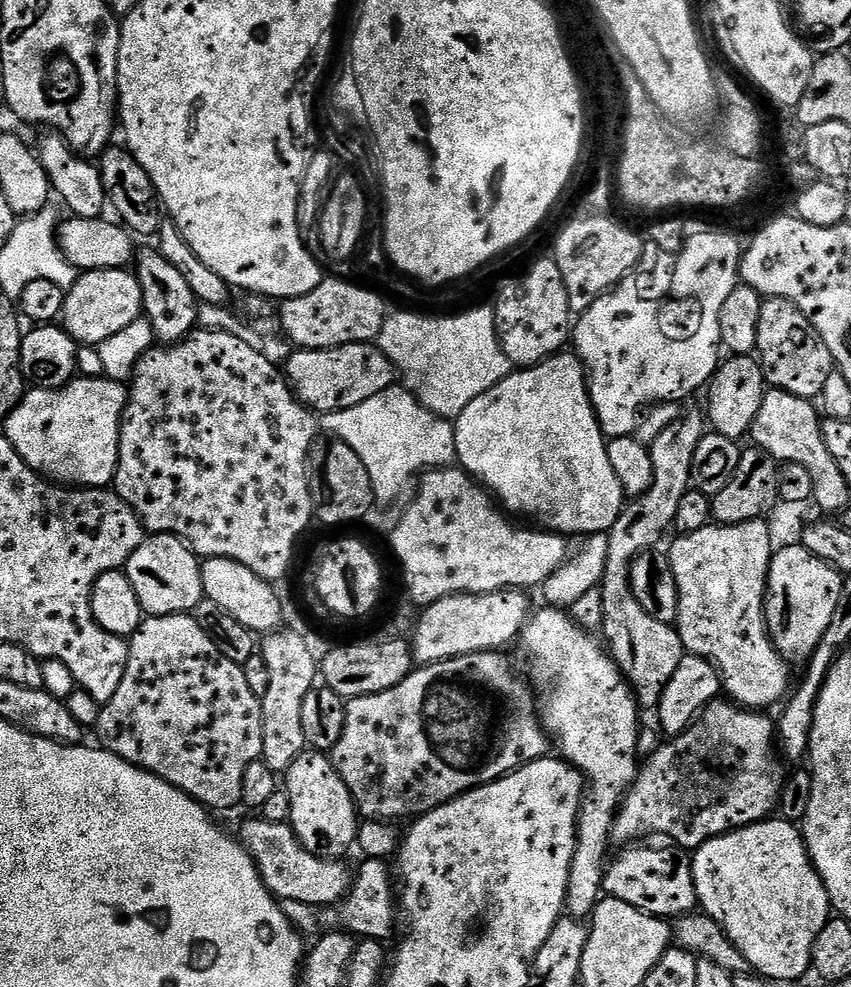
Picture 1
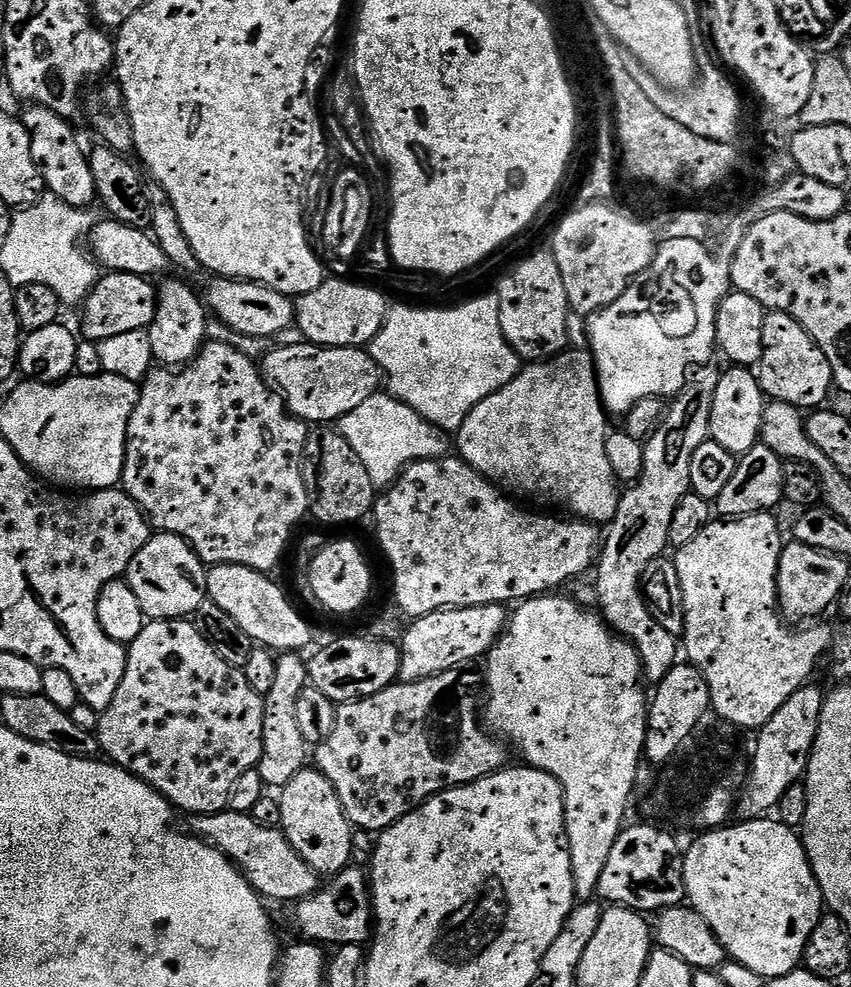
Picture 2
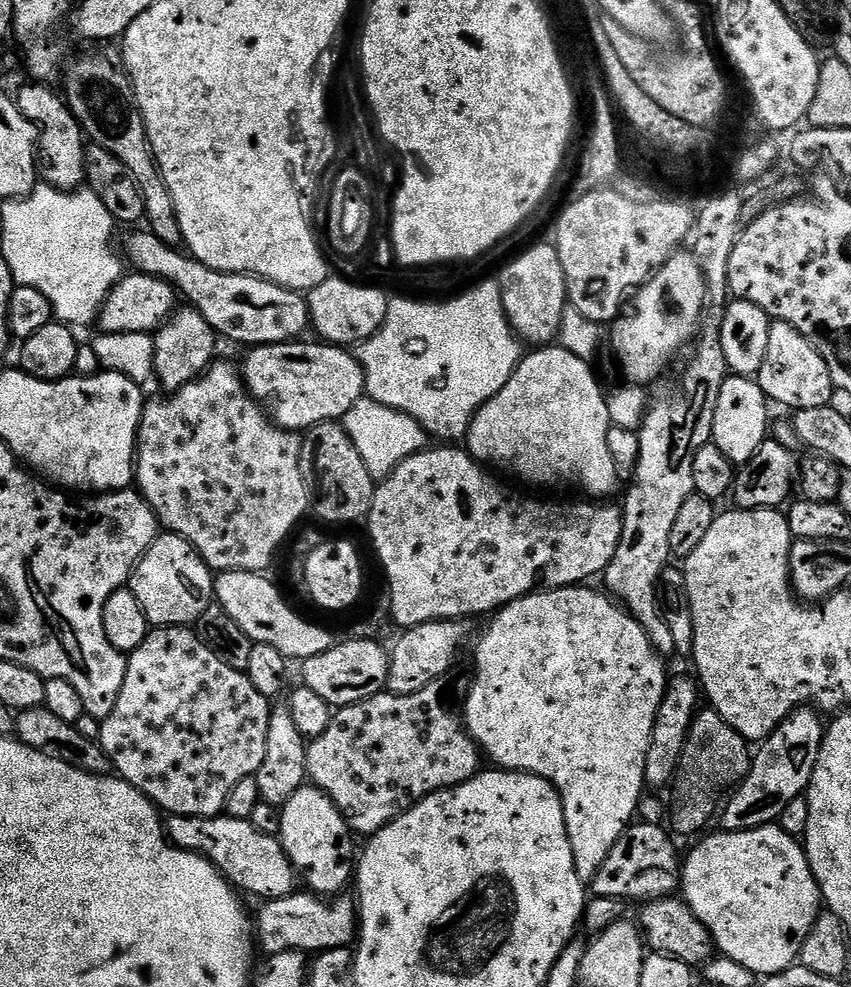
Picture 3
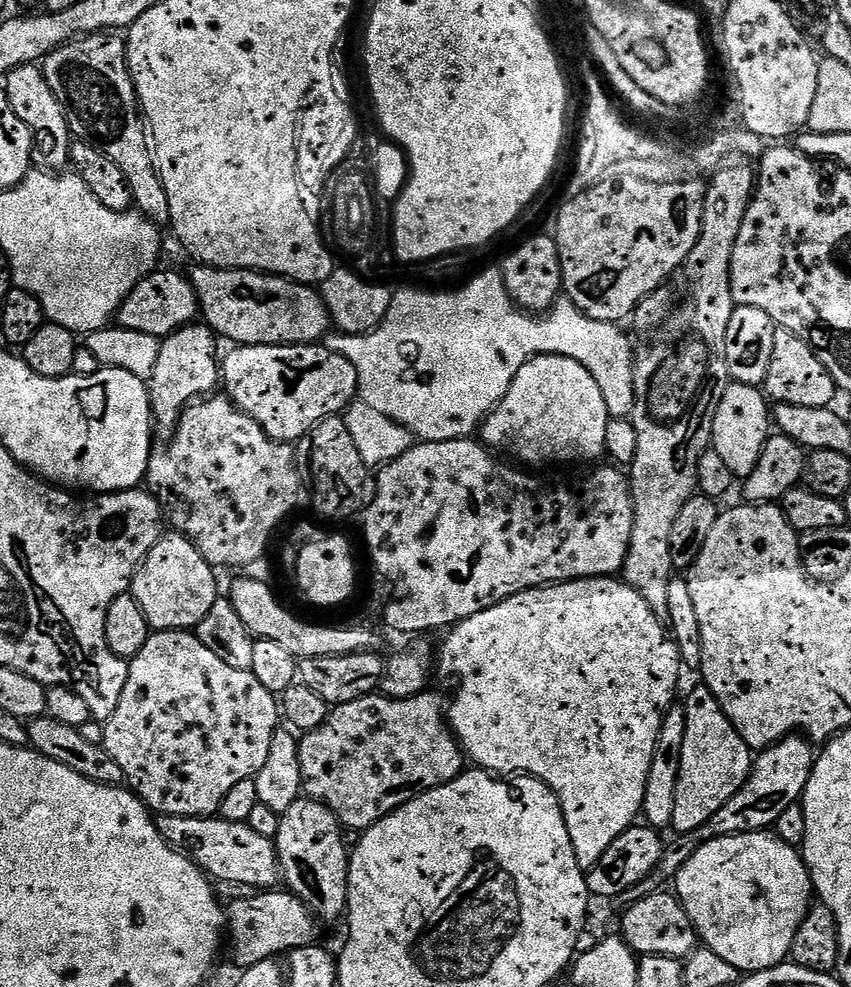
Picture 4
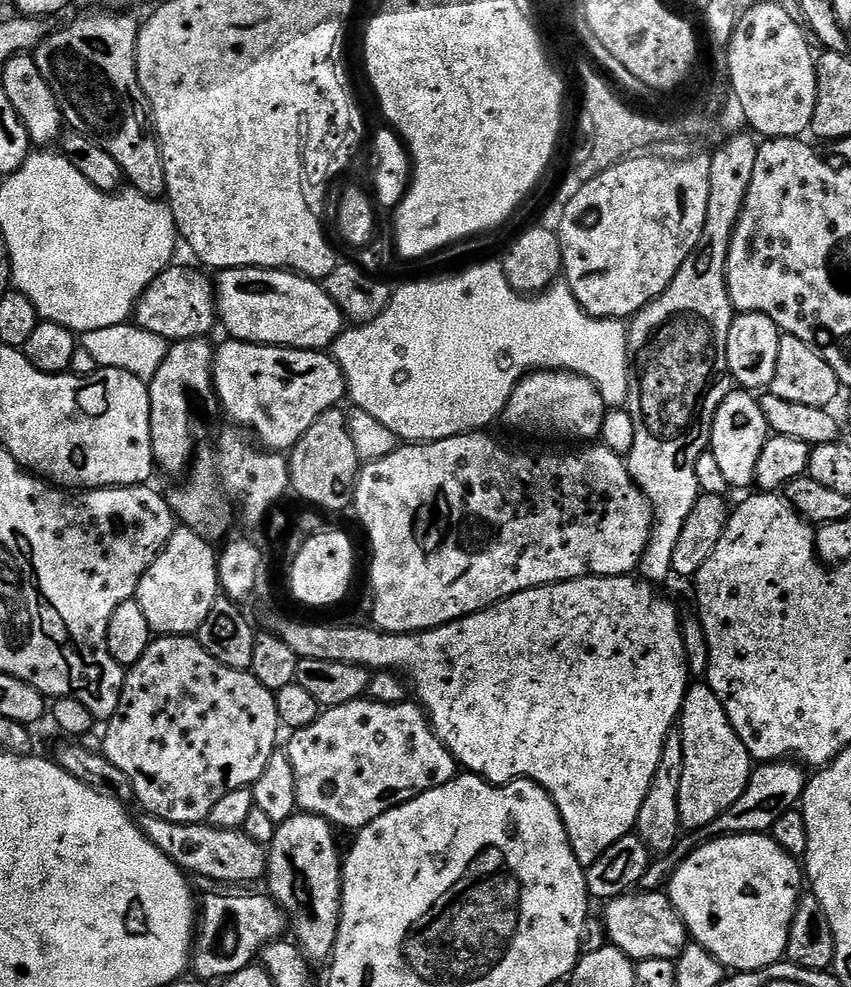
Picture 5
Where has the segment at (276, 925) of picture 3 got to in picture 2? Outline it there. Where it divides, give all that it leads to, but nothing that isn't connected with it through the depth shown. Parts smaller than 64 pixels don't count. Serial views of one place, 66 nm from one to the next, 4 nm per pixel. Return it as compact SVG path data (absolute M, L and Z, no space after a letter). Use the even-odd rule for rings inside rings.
M357 866L343 868L341 872L331 877L329 888L323 887L315 895L307 896L295 905L296 928L303 939L315 942L321 946L339 946L342 944L369 943L374 931L372 914L372 897L370 895L370 876Z

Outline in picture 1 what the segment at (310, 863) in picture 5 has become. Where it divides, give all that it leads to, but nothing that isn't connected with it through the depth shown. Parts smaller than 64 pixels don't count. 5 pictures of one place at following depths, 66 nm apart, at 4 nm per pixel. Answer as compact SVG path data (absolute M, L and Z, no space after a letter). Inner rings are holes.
M306 750L282 776L283 791L290 800L291 824L298 842L310 854L323 860L340 860L357 843L358 813L352 801L352 792L342 782L338 770L334 770L331 759L325 753Z

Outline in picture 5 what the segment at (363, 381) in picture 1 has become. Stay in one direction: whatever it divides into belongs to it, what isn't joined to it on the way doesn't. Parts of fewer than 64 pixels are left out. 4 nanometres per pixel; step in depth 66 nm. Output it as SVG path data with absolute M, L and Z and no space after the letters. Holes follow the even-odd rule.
M231 338L225 341L221 348L219 345L215 349L216 361L212 364L215 399L224 407L225 414L233 420L229 421L251 433L265 449L287 453L300 441L302 434L310 430L310 426L319 416L326 414L326 410L337 407L341 403L340 399L345 399L344 375L327 351L278 348L270 344L245 344L243 340Z

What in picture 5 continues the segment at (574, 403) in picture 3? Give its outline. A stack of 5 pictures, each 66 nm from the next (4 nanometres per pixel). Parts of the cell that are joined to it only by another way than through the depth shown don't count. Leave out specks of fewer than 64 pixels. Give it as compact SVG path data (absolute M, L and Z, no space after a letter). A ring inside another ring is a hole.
M537 370L521 380L504 407L503 423L512 428L533 428L552 436L573 436L576 442L592 442L602 430L606 405L602 394L576 372Z

